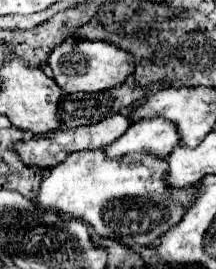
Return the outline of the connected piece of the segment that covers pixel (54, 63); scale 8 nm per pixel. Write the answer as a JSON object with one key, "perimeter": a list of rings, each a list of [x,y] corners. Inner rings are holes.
{"perimeter":[[[104,41],[62,43],[52,51],[48,67],[52,79],[60,85],[64,93],[98,93],[126,83],[126,79],[134,73],[134,57],[128,51]]]}

